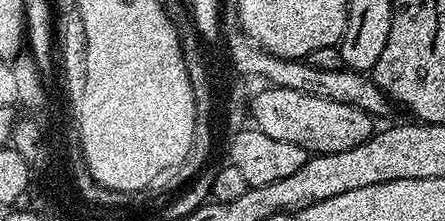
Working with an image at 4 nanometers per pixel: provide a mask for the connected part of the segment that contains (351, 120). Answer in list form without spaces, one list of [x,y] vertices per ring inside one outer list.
[[[264,87],[257,97],[255,95],[251,98],[250,117],[255,128],[270,135],[270,139],[286,139],[286,143],[294,143],[312,155],[350,151],[350,147],[358,147],[358,143],[374,132],[373,118],[358,107],[334,103],[330,99],[318,99],[318,95],[275,87]]]

